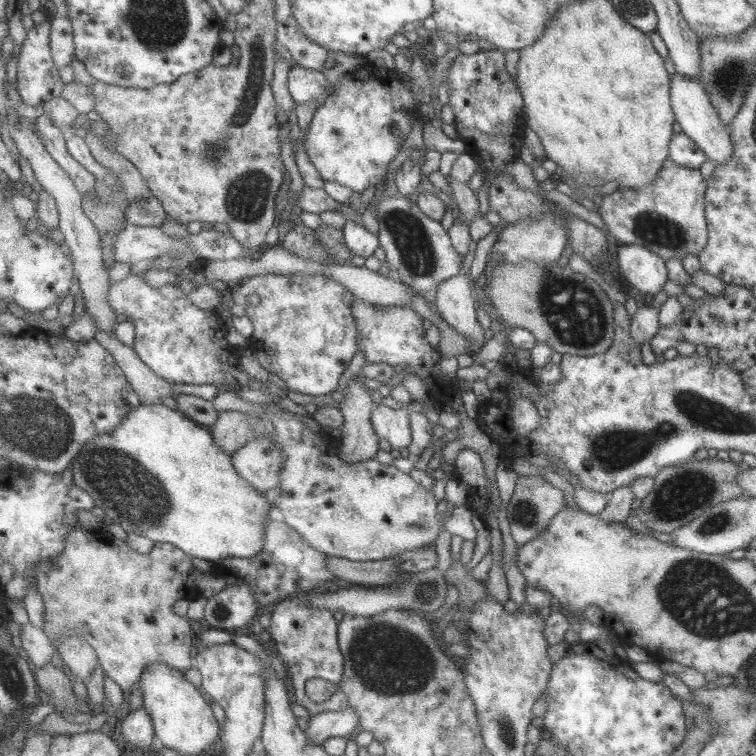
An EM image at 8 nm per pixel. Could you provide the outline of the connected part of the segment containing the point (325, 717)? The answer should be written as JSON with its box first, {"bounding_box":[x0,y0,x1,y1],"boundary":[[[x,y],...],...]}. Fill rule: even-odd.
{"bounding_box":[305,707,359,745],"boundary":[[[349,707],[342,712],[326,711],[310,716],[305,730],[310,742],[323,745],[332,737],[352,738],[353,732],[359,728],[359,714]]]}

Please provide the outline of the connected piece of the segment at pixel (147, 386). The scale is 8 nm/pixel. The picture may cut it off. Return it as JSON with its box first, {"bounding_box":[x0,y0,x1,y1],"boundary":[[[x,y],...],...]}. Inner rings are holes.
{"bounding_box":[96,331,179,404],"boundary":[[[99,331],[96,334],[96,339],[103,344],[104,348],[116,359],[117,364],[121,366],[121,369],[125,371],[125,375],[132,383],[133,387],[137,391],[137,394],[141,397],[142,403],[159,404],[161,403],[161,396],[167,396],[175,398],[179,394],[174,395],[172,390],[174,383],[169,382],[168,379],[158,375],[157,372],[153,371],[138,355],[133,346],[129,346],[124,343],[117,336],[116,331]]]}

